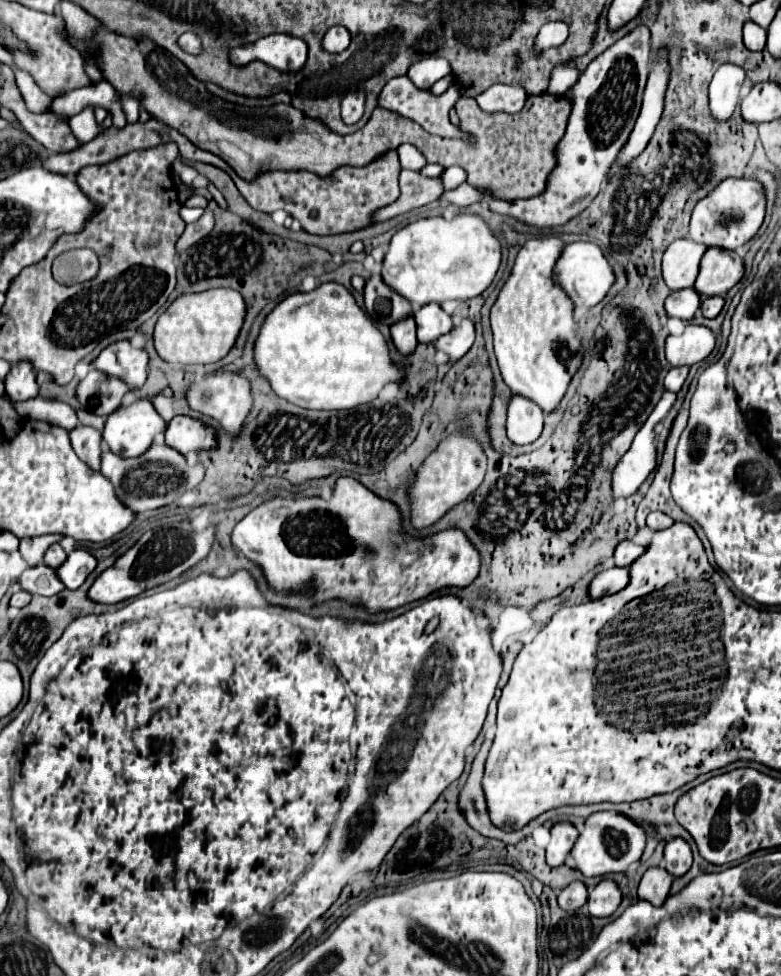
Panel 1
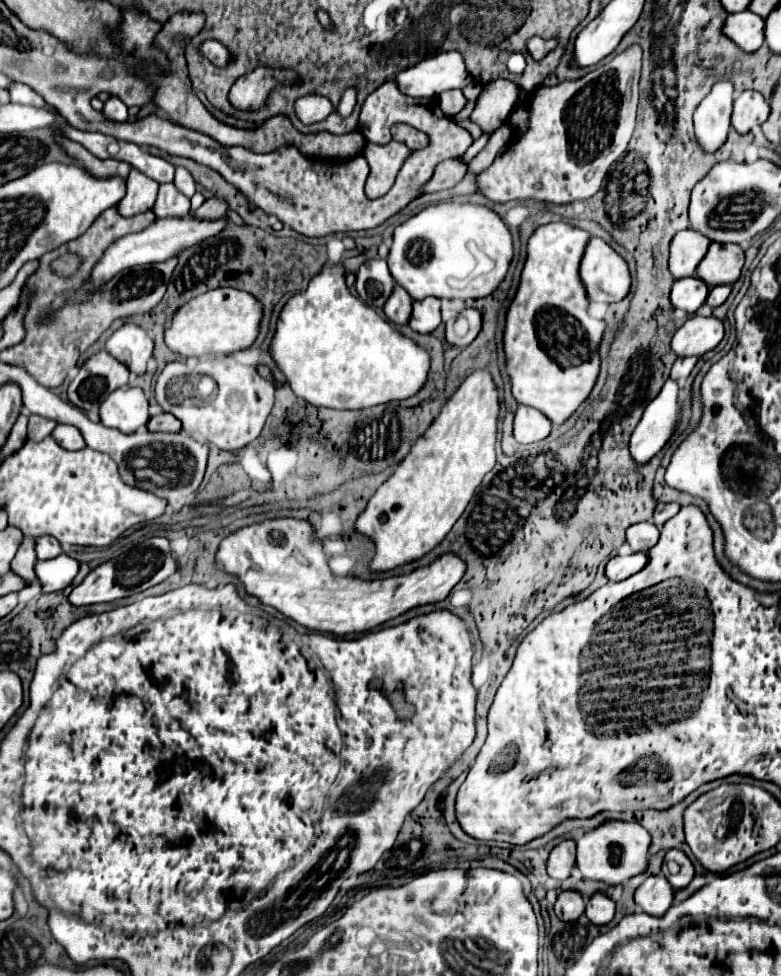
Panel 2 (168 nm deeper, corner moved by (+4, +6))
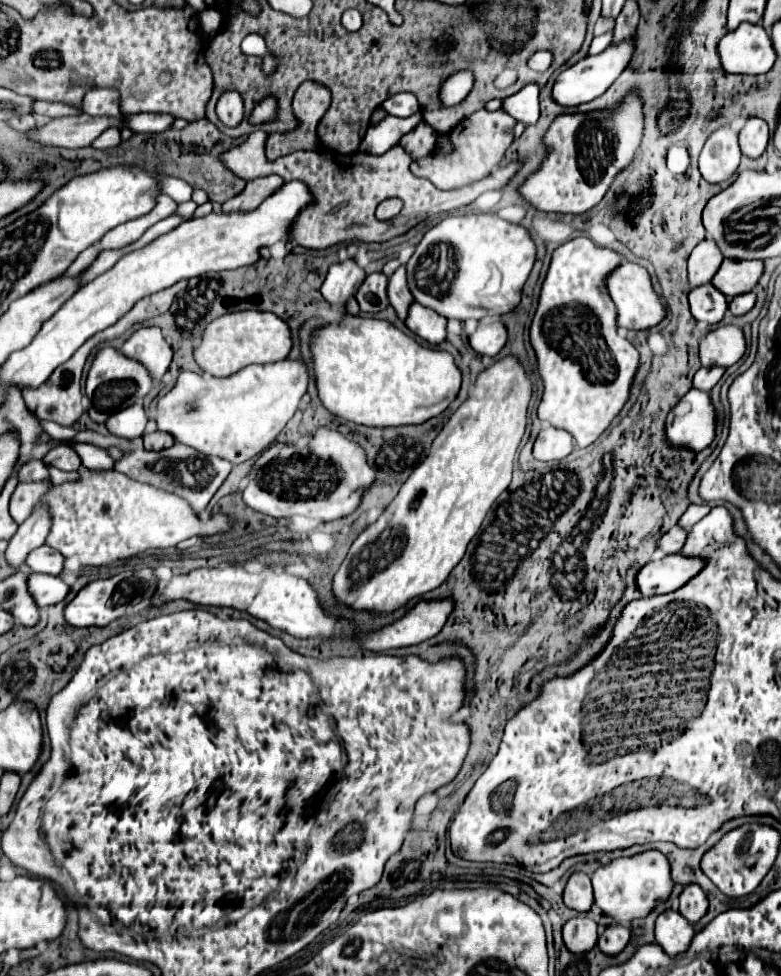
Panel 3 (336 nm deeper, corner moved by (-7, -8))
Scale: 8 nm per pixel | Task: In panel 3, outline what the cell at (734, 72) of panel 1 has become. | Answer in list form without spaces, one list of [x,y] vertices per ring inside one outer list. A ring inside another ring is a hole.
[[[722,125],[708,137],[700,153],[700,173],[710,183],[722,183],[738,169],[740,157],[738,131],[732,125]]]

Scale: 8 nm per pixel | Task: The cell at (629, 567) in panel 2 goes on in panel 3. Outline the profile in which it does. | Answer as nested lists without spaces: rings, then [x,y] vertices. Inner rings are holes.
[[[680,553],[666,555],[652,563],[646,563],[636,573],[636,585],[642,597],[652,597],[660,593],[670,593],[682,587],[702,569],[700,559],[686,559]]]

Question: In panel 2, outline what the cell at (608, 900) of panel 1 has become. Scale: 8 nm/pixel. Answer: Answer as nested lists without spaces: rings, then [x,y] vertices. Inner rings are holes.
[[[595,893],[589,901],[587,901],[587,909],[585,909],[585,915],[587,919],[601,927],[601,925],[607,925],[613,917],[615,917],[615,903],[603,895],[603,893]]]

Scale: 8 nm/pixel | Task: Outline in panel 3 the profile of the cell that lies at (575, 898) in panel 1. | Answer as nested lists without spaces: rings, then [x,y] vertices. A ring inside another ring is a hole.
[[[574,917],[564,923],[564,943],[572,953],[586,953],[596,945],[596,923],[588,917]]]

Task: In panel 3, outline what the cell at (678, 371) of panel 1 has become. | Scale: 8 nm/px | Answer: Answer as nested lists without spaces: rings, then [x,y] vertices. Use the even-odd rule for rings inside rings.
[[[702,367],[702,369],[696,371],[692,383],[700,391],[710,391],[720,381],[720,377],[724,375],[724,371],[726,371],[724,367]]]

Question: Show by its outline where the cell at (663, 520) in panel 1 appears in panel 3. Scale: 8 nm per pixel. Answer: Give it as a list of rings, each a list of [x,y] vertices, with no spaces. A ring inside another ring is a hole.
[[[690,505],[690,507],[686,509],[686,513],[680,517],[678,527],[682,527],[682,529],[688,531],[694,523],[698,523],[704,515],[708,515],[708,511],[710,511],[708,505]]]

